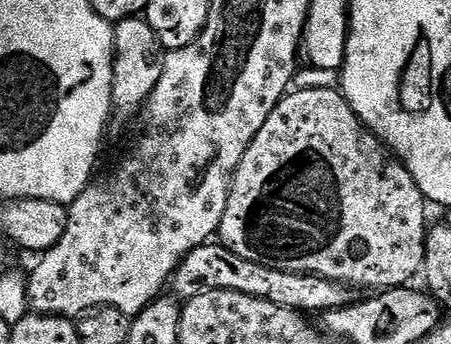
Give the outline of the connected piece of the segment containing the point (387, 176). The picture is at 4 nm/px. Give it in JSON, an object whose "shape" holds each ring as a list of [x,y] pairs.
{"shape":[[[314,88],[313,90],[291,90],[279,101],[273,114],[265,118],[265,126],[257,130],[257,138],[245,150],[245,158],[235,171],[235,177],[231,180],[231,193],[225,206],[225,214],[219,223],[218,235],[222,244],[233,254],[241,254],[241,258],[249,258],[249,262],[257,262],[261,266],[269,266],[277,270],[289,270],[290,272],[304,272],[305,274],[317,274],[321,278],[336,280],[350,286],[352,289],[375,288],[371,290],[386,290],[388,288],[401,288],[412,283],[411,279],[417,277],[423,271],[423,259],[425,258],[425,246],[427,245],[428,201],[423,191],[417,186],[417,182],[411,176],[399,157],[394,155],[390,148],[368,130],[358,114],[349,106],[342,91],[333,88]]]}

